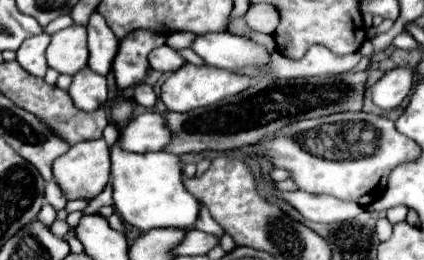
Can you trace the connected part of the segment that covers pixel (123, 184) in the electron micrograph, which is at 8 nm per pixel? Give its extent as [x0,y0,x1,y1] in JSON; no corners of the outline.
[112,142,198,230]

